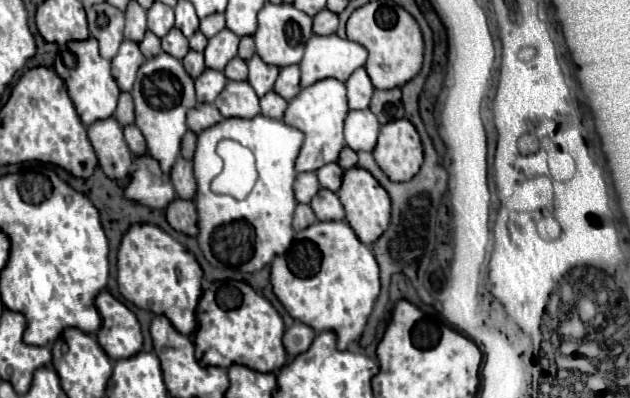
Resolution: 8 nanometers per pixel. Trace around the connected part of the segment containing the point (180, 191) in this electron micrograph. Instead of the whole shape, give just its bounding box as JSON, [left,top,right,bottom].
[171,158,197,200]

